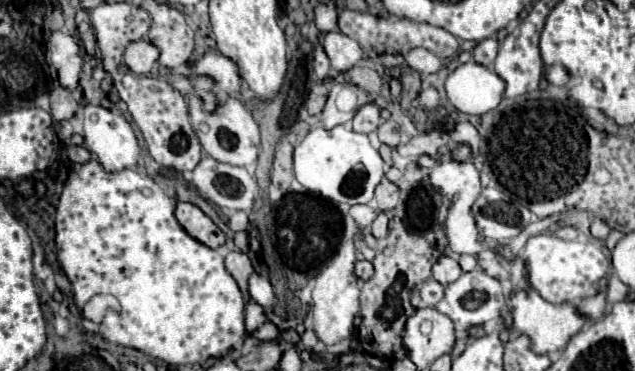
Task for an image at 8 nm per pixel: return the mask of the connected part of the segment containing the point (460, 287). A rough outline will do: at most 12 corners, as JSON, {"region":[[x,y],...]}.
{"region":[[483,269],[447,285],[435,309],[457,333],[497,319],[505,295]]}

